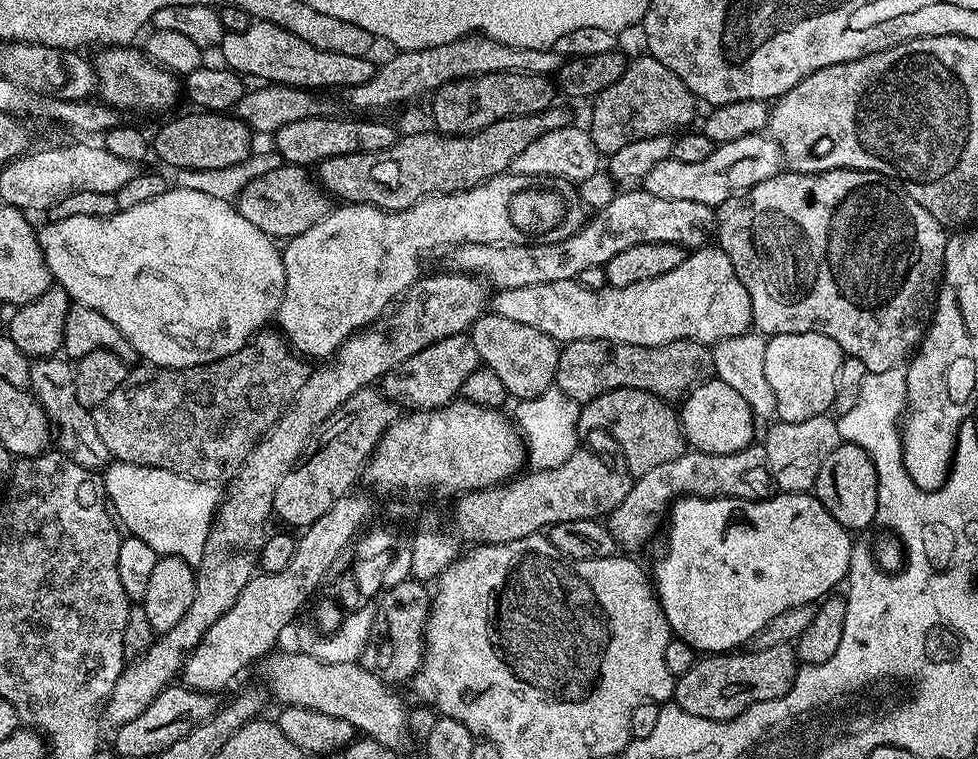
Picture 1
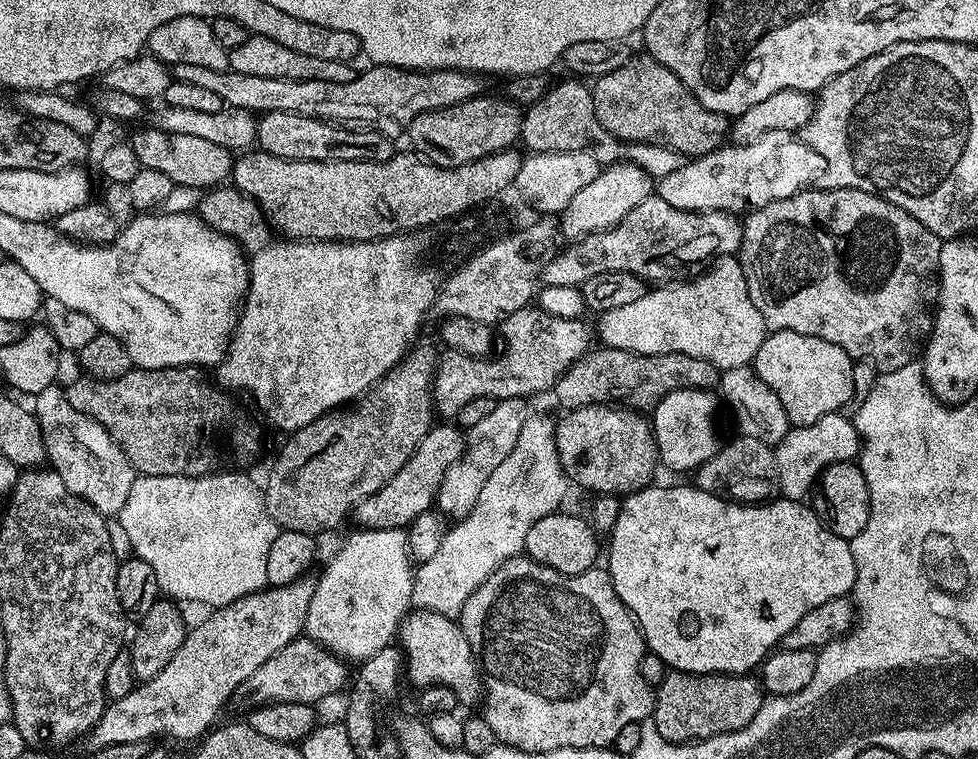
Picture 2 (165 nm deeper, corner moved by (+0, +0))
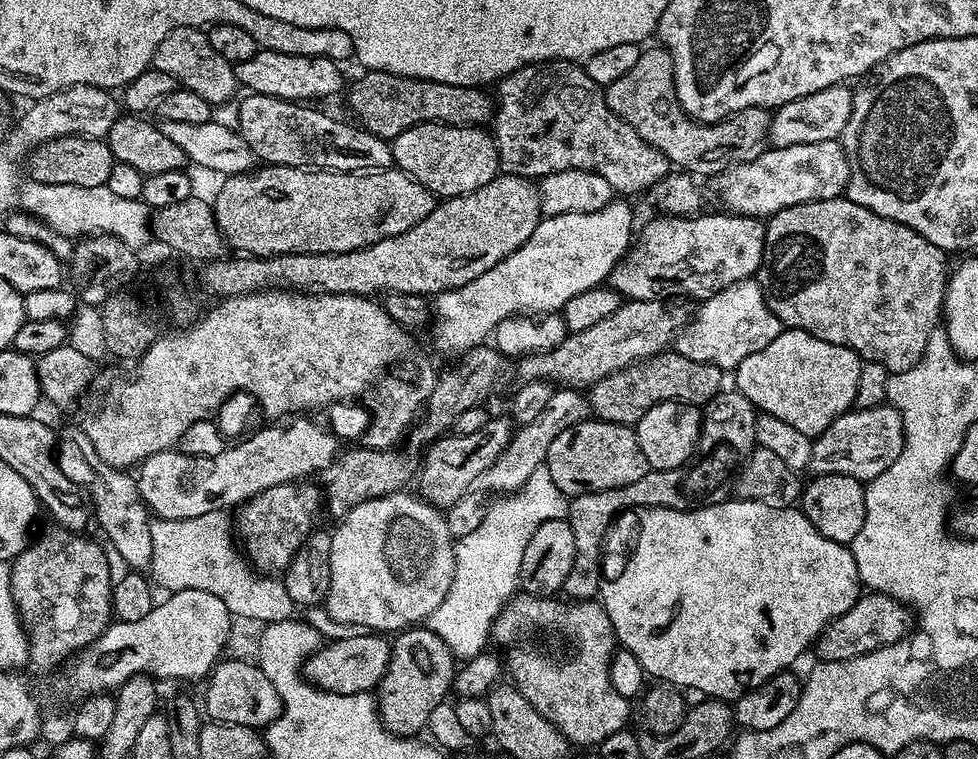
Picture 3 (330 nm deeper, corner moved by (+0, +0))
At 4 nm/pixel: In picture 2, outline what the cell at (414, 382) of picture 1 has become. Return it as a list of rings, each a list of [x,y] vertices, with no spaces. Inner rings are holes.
[[[538,306],[514,310],[510,318],[498,325],[504,339],[504,349],[495,356],[467,356],[461,352],[448,352],[439,361],[435,380],[432,381],[432,402],[441,417],[455,418],[458,410],[474,398],[509,400],[533,398],[539,392],[551,393],[568,367],[581,360],[593,347],[594,332],[584,325],[583,319],[558,318],[543,312]]]

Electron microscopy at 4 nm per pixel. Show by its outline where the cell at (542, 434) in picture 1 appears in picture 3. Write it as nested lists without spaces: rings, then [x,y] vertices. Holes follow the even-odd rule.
[[[546,466],[535,468],[519,488],[500,494],[484,509],[482,522],[470,534],[455,541],[456,565],[452,585],[436,610],[427,617],[427,627],[446,642],[457,661],[467,662],[489,647],[492,621],[517,593],[522,554],[542,522],[567,520],[569,497],[550,478]]]

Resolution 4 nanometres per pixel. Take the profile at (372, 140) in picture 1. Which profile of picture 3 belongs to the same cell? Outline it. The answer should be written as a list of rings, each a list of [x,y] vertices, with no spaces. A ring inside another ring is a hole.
[[[245,95],[240,109],[236,112],[235,127],[240,137],[250,146],[257,161],[264,164],[277,164],[291,168],[311,168],[313,170],[327,170],[330,172],[366,172],[369,170],[383,170],[393,167],[392,145],[387,140],[370,134],[365,128],[355,123],[343,124],[324,112],[319,112],[316,106],[301,106],[290,100],[279,100],[273,96]]]

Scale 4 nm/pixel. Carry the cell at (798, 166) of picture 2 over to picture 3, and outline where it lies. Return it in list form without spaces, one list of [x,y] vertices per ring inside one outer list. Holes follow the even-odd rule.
[[[839,140],[806,142],[785,148],[769,147],[758,158],[736,164],[719,173],[715,177],[714,183],[716,183],[716,192],[720,195],[721,202],[725,204],[723,207],[729,213],[767,218],[774,215],[775,212],[781,212],[783,208],[789,208],[795,204],[805,204],[811,200],[843,193],[848,187],[848,159],[844,153],[844,145]]]

